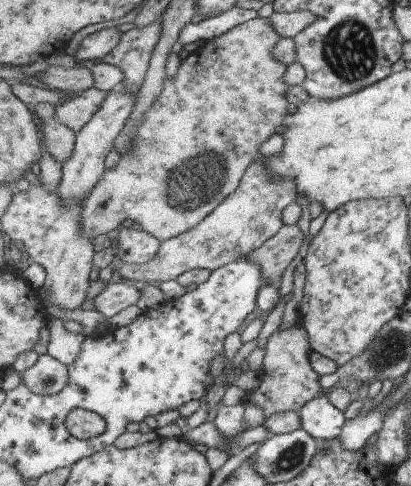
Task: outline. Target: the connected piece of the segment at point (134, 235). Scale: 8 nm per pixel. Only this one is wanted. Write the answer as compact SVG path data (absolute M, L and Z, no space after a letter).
M121 225L118 234L118 262L145 264L151 262L162 247L162 240L145 230Z

